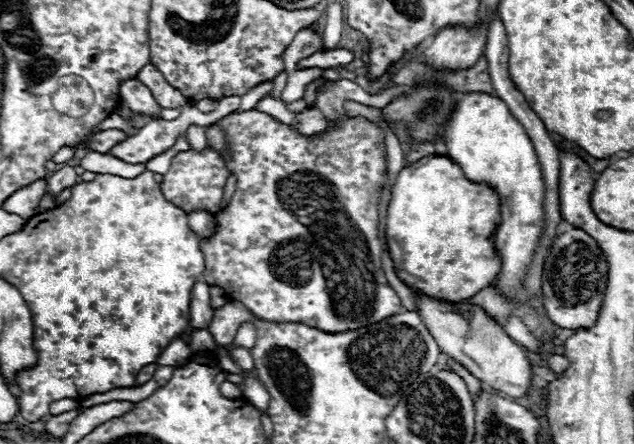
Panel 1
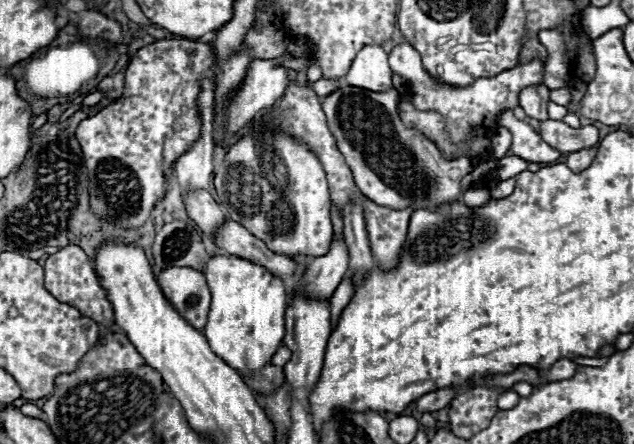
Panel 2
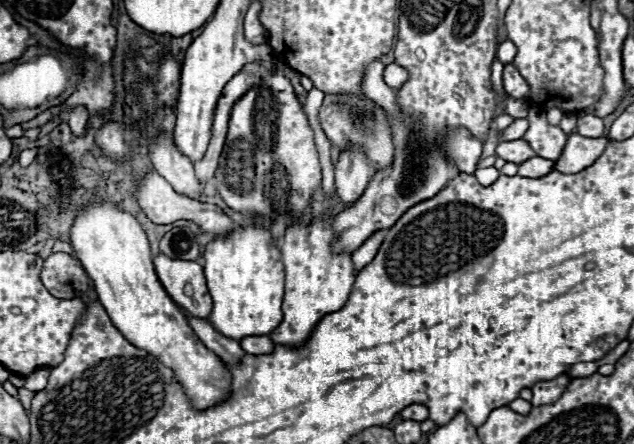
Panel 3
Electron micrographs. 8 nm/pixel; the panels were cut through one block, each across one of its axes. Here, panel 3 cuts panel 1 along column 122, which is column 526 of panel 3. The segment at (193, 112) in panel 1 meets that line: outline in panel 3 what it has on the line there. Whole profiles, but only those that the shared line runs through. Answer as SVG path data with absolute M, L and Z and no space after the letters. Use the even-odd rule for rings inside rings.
M522 138L522 140L510 140L510 142L500 142L496 148L496 156L504 158L506 162L514 162L514 164L522 164L530 158L534 158L534 150L530 148L530 144Z

